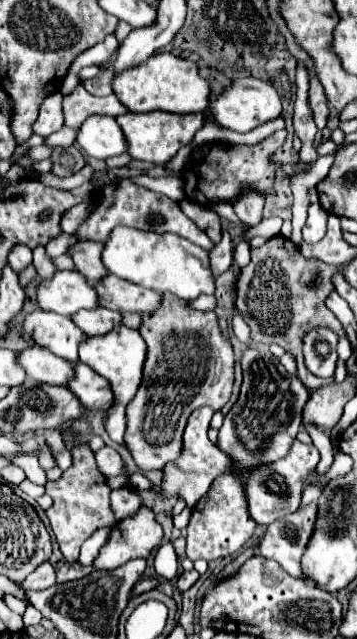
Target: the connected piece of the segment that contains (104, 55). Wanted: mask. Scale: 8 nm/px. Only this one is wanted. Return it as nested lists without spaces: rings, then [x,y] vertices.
[[[115,34],[107,36],[103,42],[95,44],[91,50],[85,50],[83,54],[79,54],[79,58],[75,60],[75,64],[71,64],[71,70],[81,70],[81,68],[91,66],[91,64],[101,66],[103,62],[107,62],[113,56],[113,52],[117,50],[117,46],[119,46],[119,40],[115,38]]]

